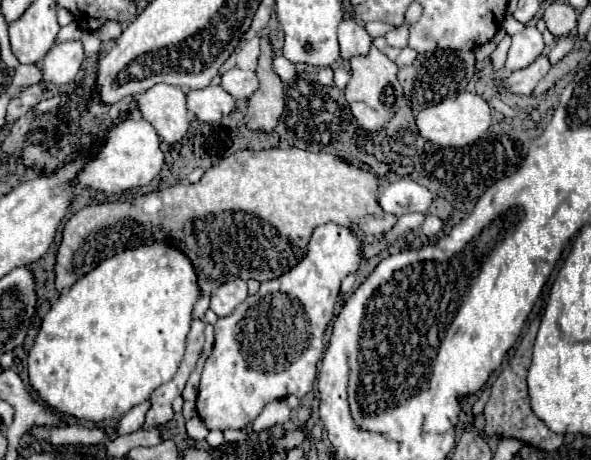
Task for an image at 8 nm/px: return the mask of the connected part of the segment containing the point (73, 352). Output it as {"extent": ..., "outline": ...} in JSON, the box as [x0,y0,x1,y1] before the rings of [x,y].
{"extent":[28,241,200,423],"outline":[[[158,241],[154,245],[148,247],[136,247],[136,249],[126,249],[118,255],[114,255],[112,259],[106,259],[104,263],[100,263],[100,267],[96,267],[94,271],[90,271],[88,275],[84,275],[84,279],[78,279],[72,289],[68,291],[68,295],[62,295],[48,311],[48,315],[44,317],[40,331],[34,339],[34,345],[28,353],[28,377],[32,383],[32,389],[38,391],[38,397],[42,399],[42,403],[46,403],[50,409],[56,409],[68,417],[86,421],[86,423],[106,423],[106,421],[114,421],[120,419],[128,409],[132,409],[134,405],[146,401],[150,397],[150,393],[160,387],[162,383],[170,381],[180,365],[180,359],[184,355],[184,343],[186,343],[186,335],[188,335],[188,327],[192,321],[192,307],[200,297],[200,289],[196,287],[196,273],[192,271],[192,263],[188,261],[186,255],[182,255],[176,247]]]}

